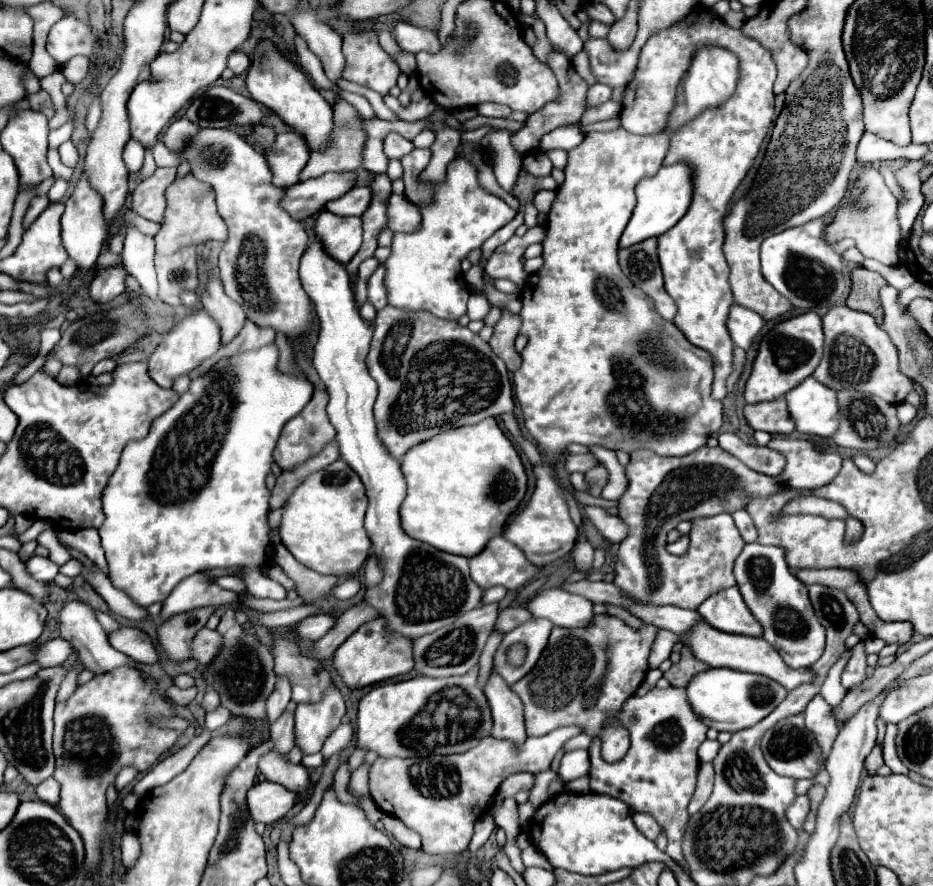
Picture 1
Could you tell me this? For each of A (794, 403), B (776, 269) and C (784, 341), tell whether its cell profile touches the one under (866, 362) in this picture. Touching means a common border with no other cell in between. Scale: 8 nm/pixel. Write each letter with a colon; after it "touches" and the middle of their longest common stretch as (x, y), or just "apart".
A: touches (823, 384)
B: touches (834, 305)
C: touches (822, 345)

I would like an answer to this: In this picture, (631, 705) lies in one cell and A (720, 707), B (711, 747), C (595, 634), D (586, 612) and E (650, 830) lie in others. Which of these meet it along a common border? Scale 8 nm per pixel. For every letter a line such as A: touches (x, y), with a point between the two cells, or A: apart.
A: touches (693, 709)
B: touches (697, 752)
C: touches (627, 731)
D: apart
E: touches (651, 815)

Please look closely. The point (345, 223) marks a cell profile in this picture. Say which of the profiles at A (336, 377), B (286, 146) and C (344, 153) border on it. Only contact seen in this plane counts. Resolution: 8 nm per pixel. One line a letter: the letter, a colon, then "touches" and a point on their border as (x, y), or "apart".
A: touches (327, 251)
B: apart
C: apart

